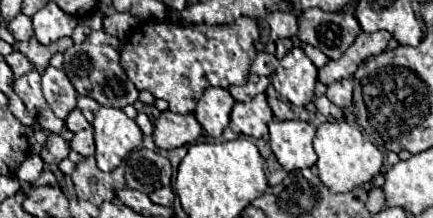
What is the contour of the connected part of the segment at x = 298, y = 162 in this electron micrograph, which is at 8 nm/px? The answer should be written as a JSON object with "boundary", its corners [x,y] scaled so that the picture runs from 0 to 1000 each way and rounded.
{"boundary":[[[630,550],[621,569],[621,670],[658,780],[714,771],[732,743],[723,688],[727,578],[700,550]]]}

